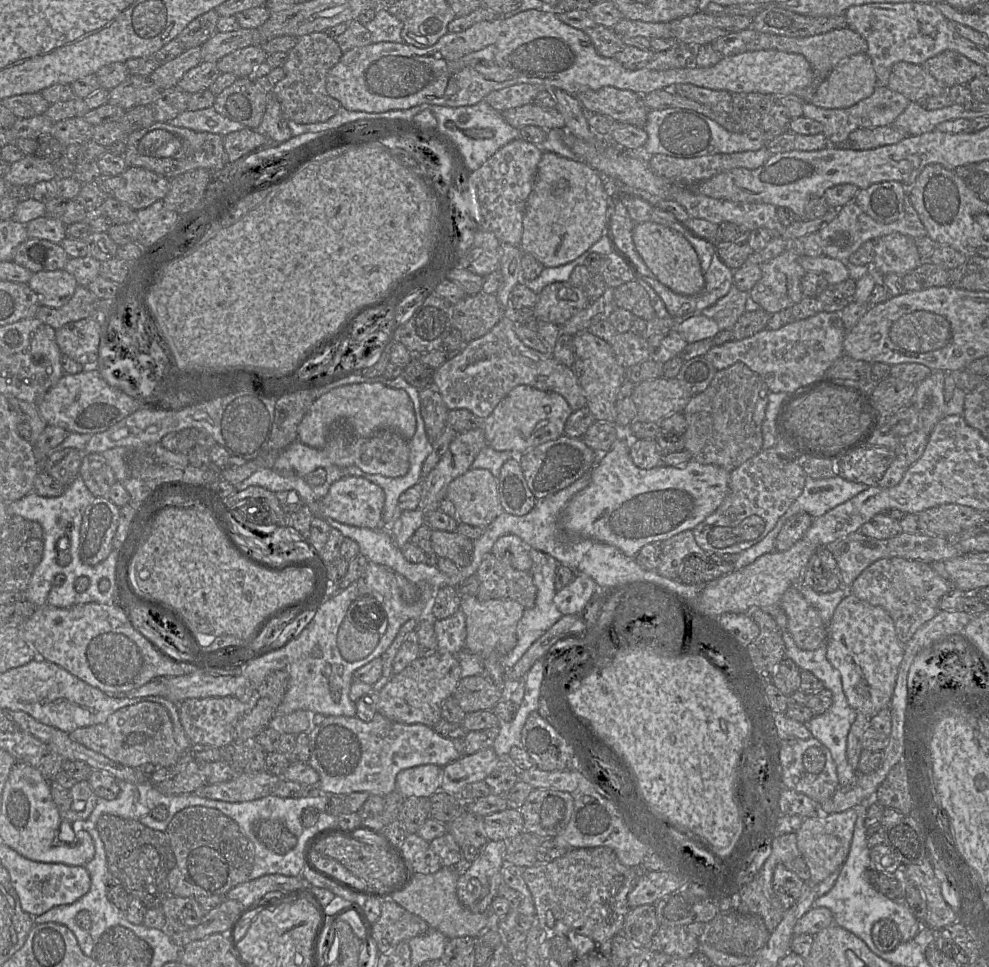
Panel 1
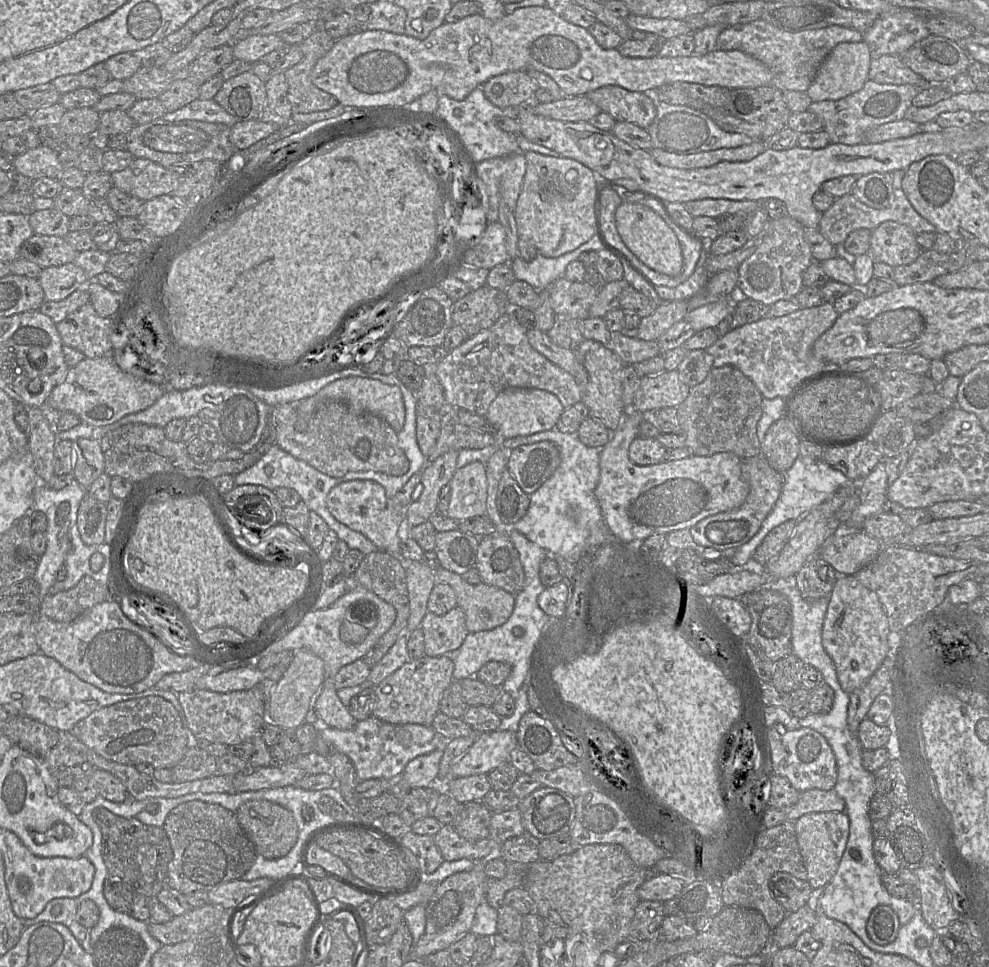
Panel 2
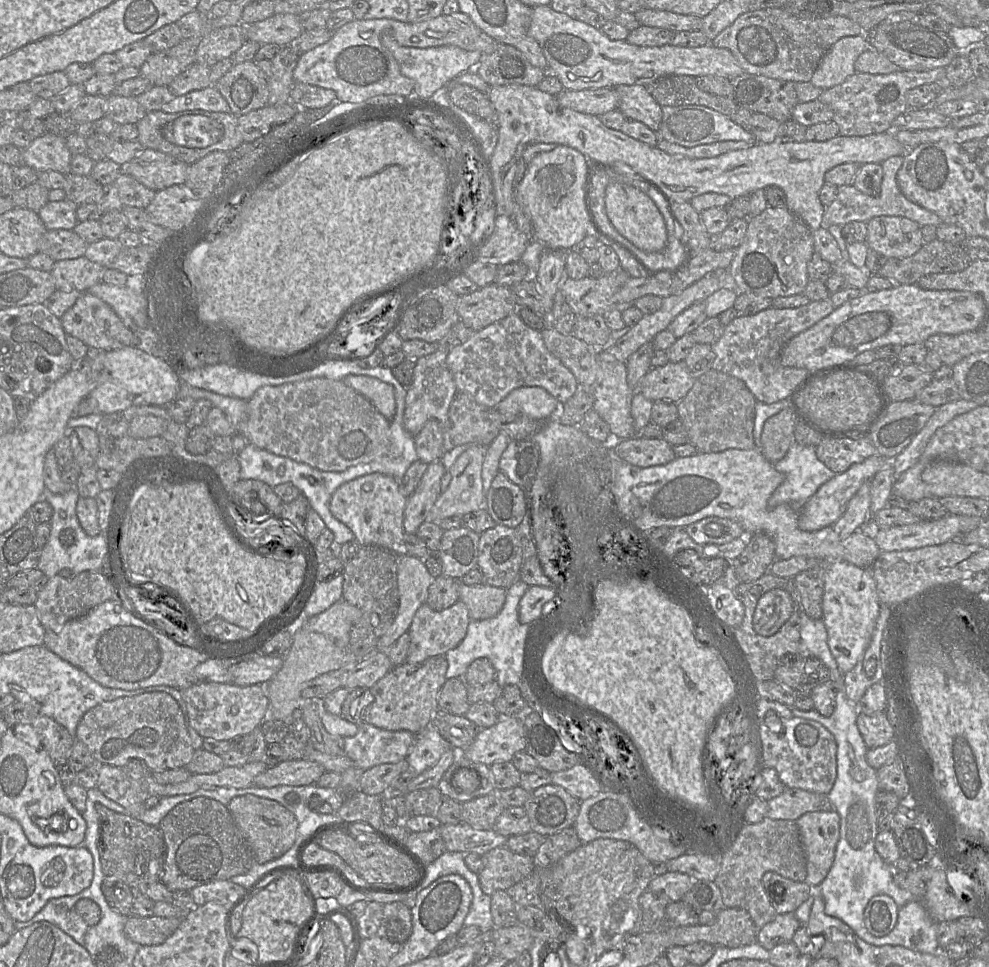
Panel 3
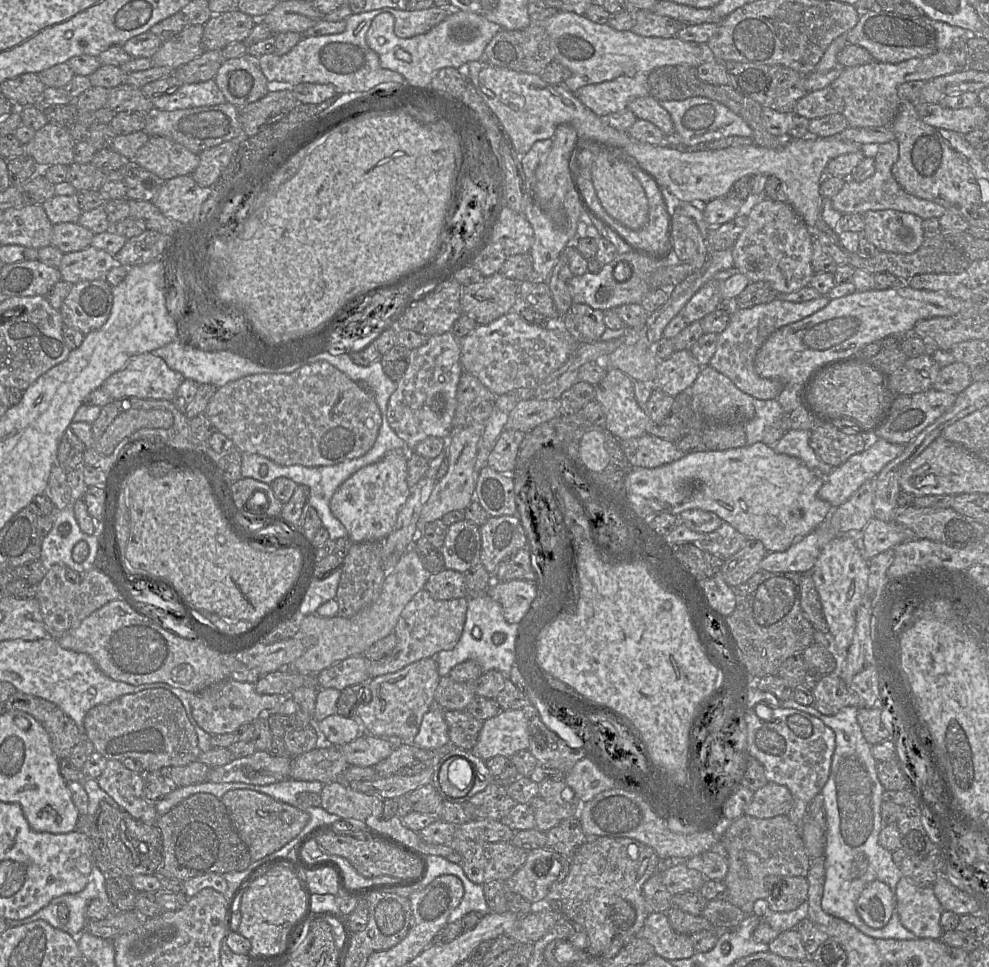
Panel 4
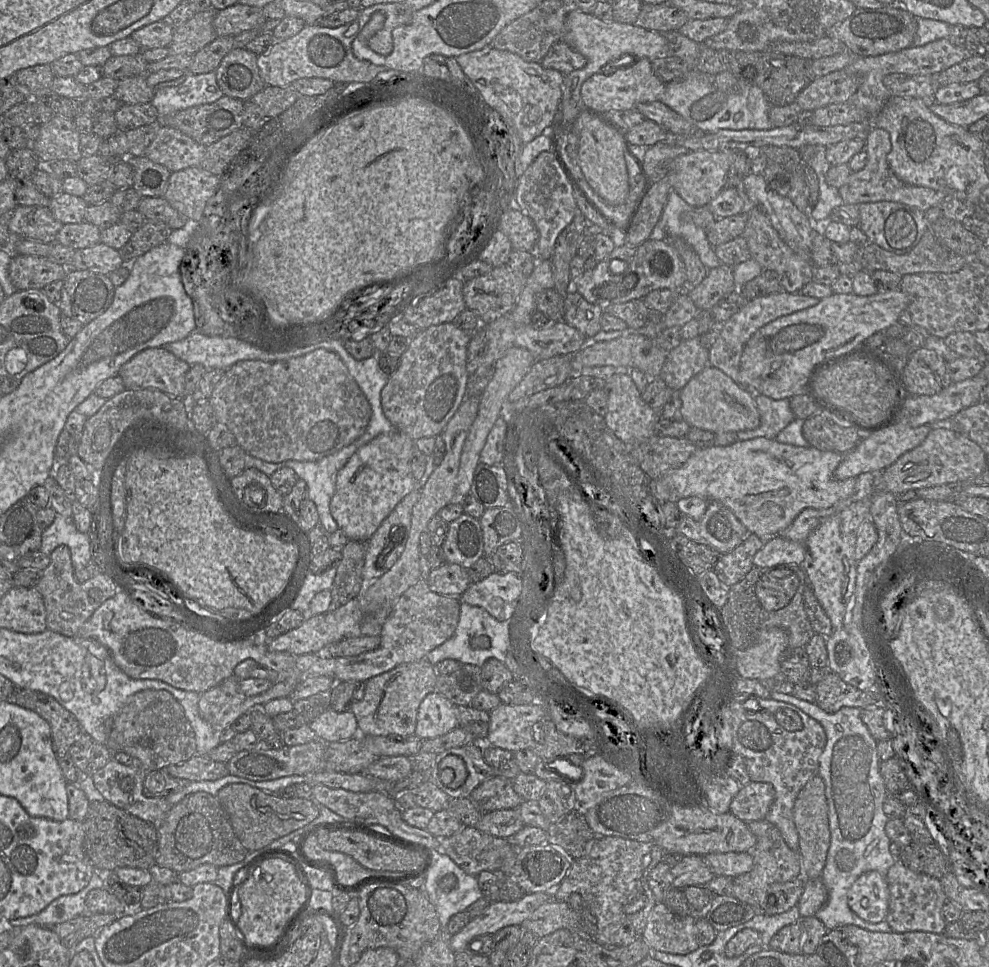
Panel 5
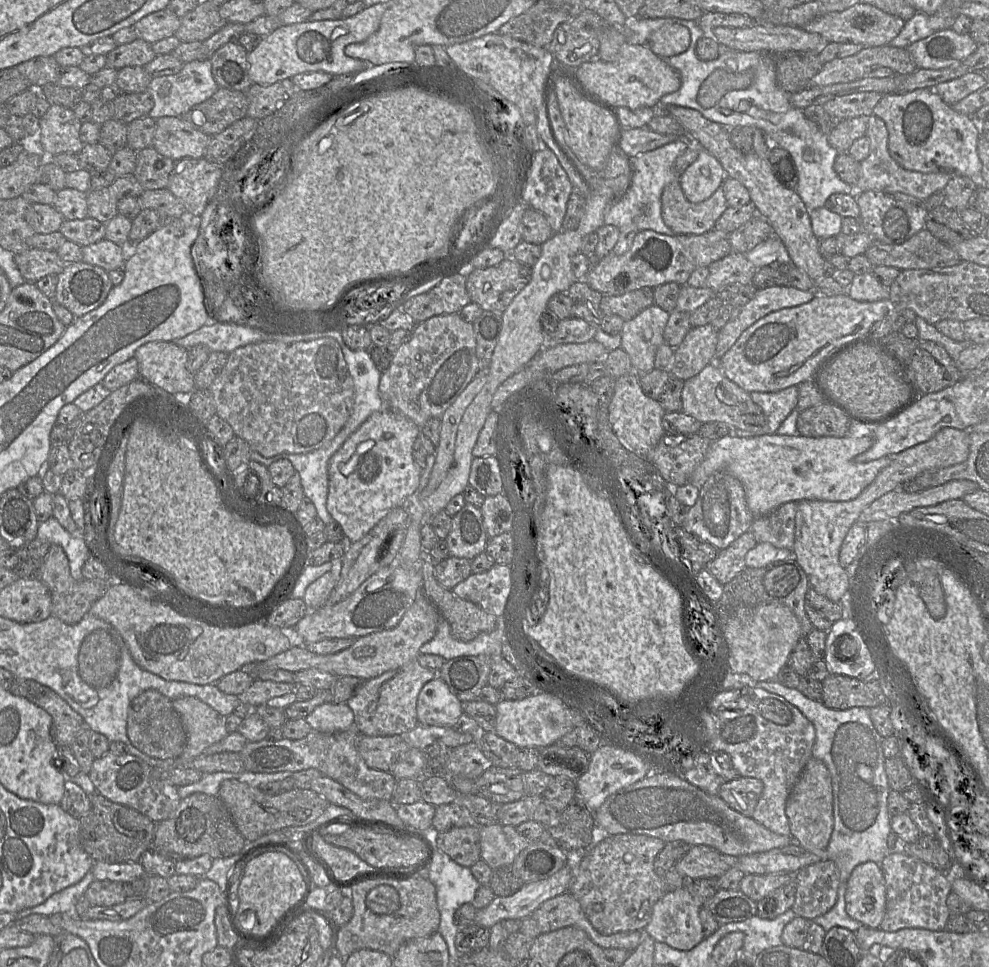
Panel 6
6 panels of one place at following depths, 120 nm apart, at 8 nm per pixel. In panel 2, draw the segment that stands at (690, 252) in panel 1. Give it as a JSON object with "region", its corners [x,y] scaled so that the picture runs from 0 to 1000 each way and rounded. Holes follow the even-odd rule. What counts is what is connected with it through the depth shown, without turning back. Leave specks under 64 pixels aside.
{"region":[[[630,208],[622,218],[622,233],[631,252],[650,273],[674,285],[688,283],[691,276],[688,250],[662,218],[646,210]]]}

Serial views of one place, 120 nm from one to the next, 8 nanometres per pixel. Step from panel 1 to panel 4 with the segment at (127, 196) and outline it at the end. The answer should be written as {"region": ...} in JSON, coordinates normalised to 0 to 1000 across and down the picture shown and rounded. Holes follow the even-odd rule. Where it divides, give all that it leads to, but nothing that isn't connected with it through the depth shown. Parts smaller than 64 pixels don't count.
{"region":[[[155,141],[141,154],[134,166],[169,187],[193,181],[201,170],[201,159],[168,142]]]}

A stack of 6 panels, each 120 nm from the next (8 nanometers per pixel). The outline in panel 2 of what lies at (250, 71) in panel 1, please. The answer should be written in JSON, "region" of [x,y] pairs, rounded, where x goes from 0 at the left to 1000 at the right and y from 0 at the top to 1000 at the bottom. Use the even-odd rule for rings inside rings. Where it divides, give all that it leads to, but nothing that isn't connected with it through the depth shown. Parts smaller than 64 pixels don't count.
{"region":[[[281,35],[255,36],[236,44],[236,59],[258,66],[267,57],[287,48],[289,47]]]}

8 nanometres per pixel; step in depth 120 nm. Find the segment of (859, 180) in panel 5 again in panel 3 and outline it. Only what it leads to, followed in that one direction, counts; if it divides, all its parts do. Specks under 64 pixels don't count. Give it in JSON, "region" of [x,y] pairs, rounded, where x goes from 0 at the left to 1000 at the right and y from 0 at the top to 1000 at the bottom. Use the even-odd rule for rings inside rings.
{"region":[[[902,161],[896,164],[891,172],[893,174],[893,186],[891,190],[891,199],[887,204],[880,204],[862,191],[851,192],[847,194],[845,206],[833,218],[831,226],[831,236],[836,237],[840,233],[852,235],[858,230],[875,230],[889,223],[908,223],[918,225],[931,235],[942,233],[948,235],[952,231],[951,226],[943,219],[919,208],[911,199],[907,189],[907,179],[913,170],[914,161]]]}

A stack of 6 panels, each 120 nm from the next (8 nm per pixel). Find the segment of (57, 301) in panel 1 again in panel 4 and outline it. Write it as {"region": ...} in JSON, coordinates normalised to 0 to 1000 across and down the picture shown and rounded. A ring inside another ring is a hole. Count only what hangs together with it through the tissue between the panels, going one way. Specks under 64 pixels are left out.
{"region":[[[91,253],[82,260],[65,263],[59,278],[63,290],[76,294],[104,289],[117,274],[116,265]]]}

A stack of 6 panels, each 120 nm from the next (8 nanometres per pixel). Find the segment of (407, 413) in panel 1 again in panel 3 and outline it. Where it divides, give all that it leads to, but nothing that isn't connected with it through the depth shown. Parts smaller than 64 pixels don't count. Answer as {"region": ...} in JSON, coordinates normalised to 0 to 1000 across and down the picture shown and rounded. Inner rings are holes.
{"region":[[[352,388],[346,394],[371,412],[393,435],[397,433],[400,416],[396,398],[379,390],[368,388]]]}

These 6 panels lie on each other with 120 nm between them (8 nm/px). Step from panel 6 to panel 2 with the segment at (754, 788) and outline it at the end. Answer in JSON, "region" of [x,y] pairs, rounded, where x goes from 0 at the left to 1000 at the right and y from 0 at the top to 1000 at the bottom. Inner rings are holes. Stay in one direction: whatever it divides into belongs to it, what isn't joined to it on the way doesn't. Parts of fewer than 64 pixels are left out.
{"region":[[[819,816],[814,819],[810,819],[809,825],[805,831],[795,837],[788,837],[793,839],[796,845],[796,849],[805,849],[812,843],[818,841],[828,840],[853,840],[854,828],[844,819],[844,817],[829,817]]]}

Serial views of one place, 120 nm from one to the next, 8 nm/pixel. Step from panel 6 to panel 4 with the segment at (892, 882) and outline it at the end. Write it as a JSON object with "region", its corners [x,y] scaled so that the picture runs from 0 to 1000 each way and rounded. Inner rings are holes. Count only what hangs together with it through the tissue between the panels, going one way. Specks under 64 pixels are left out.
{"region":[[[912,906],[905,920],[905,942],[927,971],[950,972],[954,965],[950,953],[954,940],[943,917],[927,916]]]}

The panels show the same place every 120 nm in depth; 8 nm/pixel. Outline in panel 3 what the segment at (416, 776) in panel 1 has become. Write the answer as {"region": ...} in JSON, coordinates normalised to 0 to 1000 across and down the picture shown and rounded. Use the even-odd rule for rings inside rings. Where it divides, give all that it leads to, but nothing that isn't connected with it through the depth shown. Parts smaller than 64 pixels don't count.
{"region":[[[436,748],[425,760],[421,760],[421,768],[412,783],[413,794],[424,801],[439,792],[454,774],[457,772]]]}

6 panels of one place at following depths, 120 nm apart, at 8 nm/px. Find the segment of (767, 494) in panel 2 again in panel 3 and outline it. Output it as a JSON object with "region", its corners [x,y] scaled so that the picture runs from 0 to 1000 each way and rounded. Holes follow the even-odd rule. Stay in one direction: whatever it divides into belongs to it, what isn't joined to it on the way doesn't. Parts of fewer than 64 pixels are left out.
{"region":[[[727,535],[712,536],[694,544],[692,547],[698,556],[708,564],[734,563],[752,551],[746,541]]]}

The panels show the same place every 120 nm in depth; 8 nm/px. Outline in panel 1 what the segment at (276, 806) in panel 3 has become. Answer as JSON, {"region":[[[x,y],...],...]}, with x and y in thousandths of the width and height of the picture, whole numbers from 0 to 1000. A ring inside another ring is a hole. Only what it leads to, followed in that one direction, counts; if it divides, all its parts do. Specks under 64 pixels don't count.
{"region":[[[261,848],[256,861],[266,876],[279,883],[289,883],[300,873],[299,865],[283,848]]]}

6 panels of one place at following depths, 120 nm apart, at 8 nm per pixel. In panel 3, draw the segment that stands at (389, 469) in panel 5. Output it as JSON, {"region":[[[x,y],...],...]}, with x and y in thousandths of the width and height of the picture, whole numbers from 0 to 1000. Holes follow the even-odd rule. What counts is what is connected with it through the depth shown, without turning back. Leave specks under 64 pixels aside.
{"region":[[[375,489],[342,504],[333,518],[335,532],[349,542],[364,565],[383,565],[401,575],[412,574],[407,535],[412,515],[403,508],[402,497],[385,489]]]}

